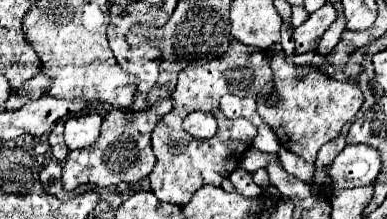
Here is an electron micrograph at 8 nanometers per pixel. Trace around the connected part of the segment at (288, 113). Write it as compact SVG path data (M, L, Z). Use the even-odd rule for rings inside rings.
M279 44L275 46L273 54L275 54L271 58L271 68L275 76L273 84L275 84L275 90L279 92L279 100L273 106L273 98L267 98L267 100L261 98L257 102L257 112L275 132L283 148L295 152L307 162L315 162L319 148L329 140L333 140L343 128L343 124L349 122L359 112L363 104L363 94L359 86L327 78L321 70L311 70L303 80L297 80L295 78L297 66L285 62L285 54Z

